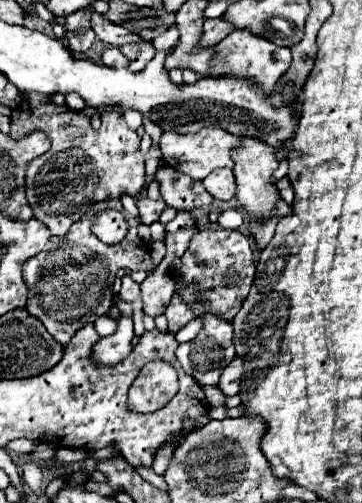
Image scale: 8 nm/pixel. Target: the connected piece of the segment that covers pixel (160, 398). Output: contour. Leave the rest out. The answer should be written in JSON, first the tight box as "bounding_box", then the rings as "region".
{"bounding_box":[129,361,177,411],"region":[[[151,361],[139,373],[129,389],[129,409],[157,411],[165,407],[177,393],[177,371],[165,361]]]}

